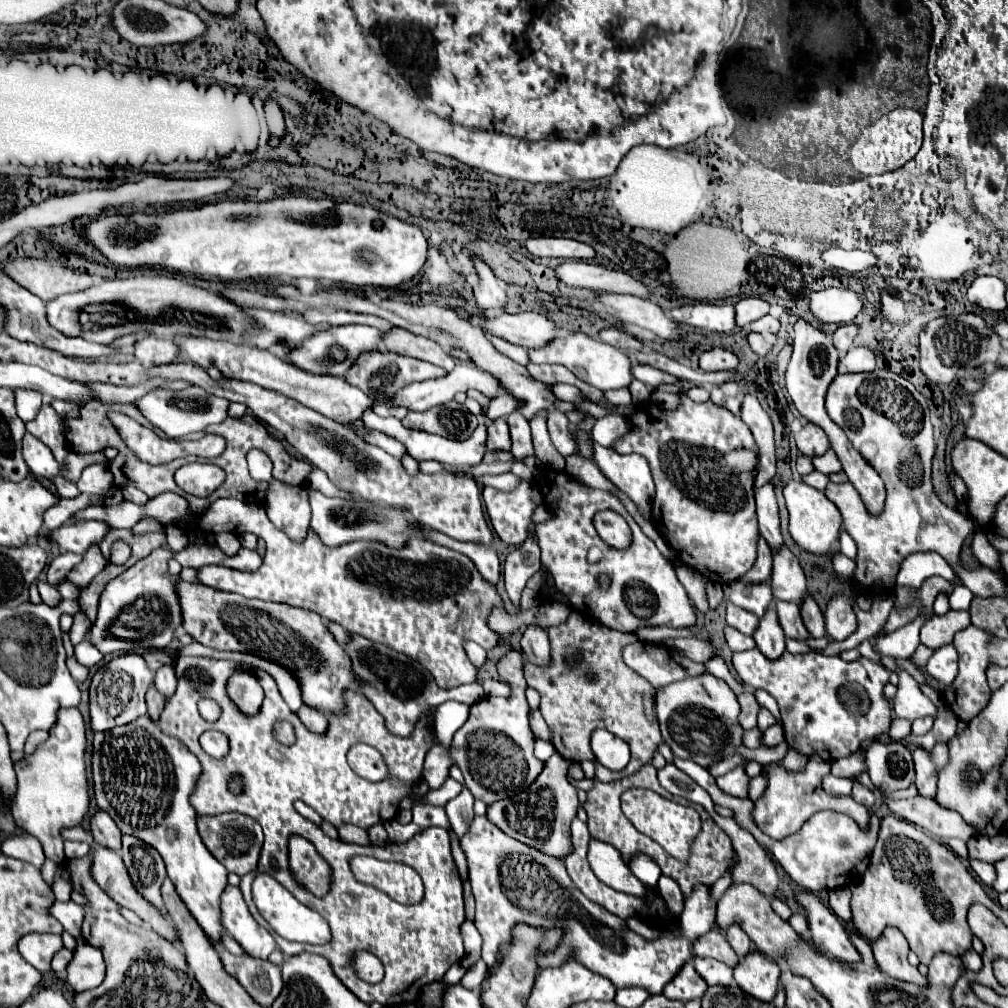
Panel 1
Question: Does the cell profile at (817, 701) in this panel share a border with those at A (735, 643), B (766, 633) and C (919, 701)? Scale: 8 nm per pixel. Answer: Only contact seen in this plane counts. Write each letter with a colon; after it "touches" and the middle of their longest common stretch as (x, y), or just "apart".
A: touches (744, 650)
B: touches (768, 657)
C: touches (884, 666)

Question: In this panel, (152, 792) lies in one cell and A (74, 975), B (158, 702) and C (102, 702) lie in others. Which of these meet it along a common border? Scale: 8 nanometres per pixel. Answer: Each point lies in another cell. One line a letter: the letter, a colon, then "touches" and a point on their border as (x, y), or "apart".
A: apart
B: touches (151, 719)
C: touches (120, 725)

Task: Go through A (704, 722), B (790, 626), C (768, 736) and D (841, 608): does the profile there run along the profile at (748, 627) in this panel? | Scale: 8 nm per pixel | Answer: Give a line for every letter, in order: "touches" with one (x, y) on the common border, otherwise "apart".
A: apart
B: apart
C: apart
D: apart

